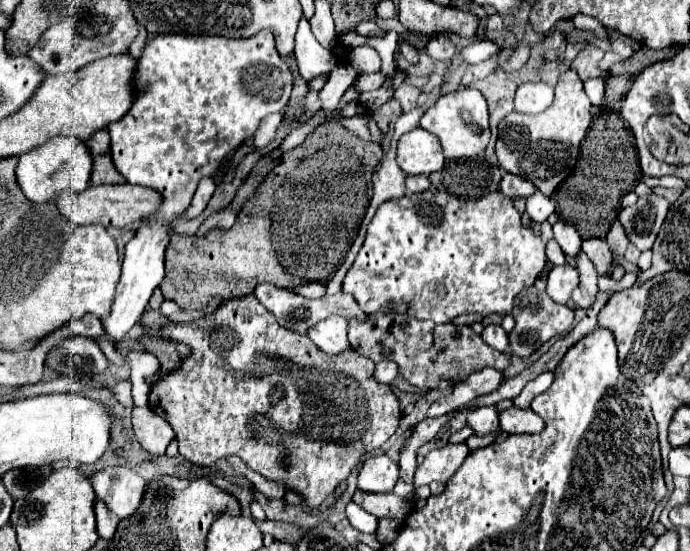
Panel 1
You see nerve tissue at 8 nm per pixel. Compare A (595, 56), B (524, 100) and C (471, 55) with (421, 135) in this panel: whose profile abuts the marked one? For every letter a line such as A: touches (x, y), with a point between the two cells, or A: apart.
A: apart
B: apart
C: apart

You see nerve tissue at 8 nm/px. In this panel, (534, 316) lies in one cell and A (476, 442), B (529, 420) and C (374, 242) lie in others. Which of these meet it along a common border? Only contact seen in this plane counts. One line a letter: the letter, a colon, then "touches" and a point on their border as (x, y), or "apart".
A: apart
B: apart
C: touches (516, 295)

